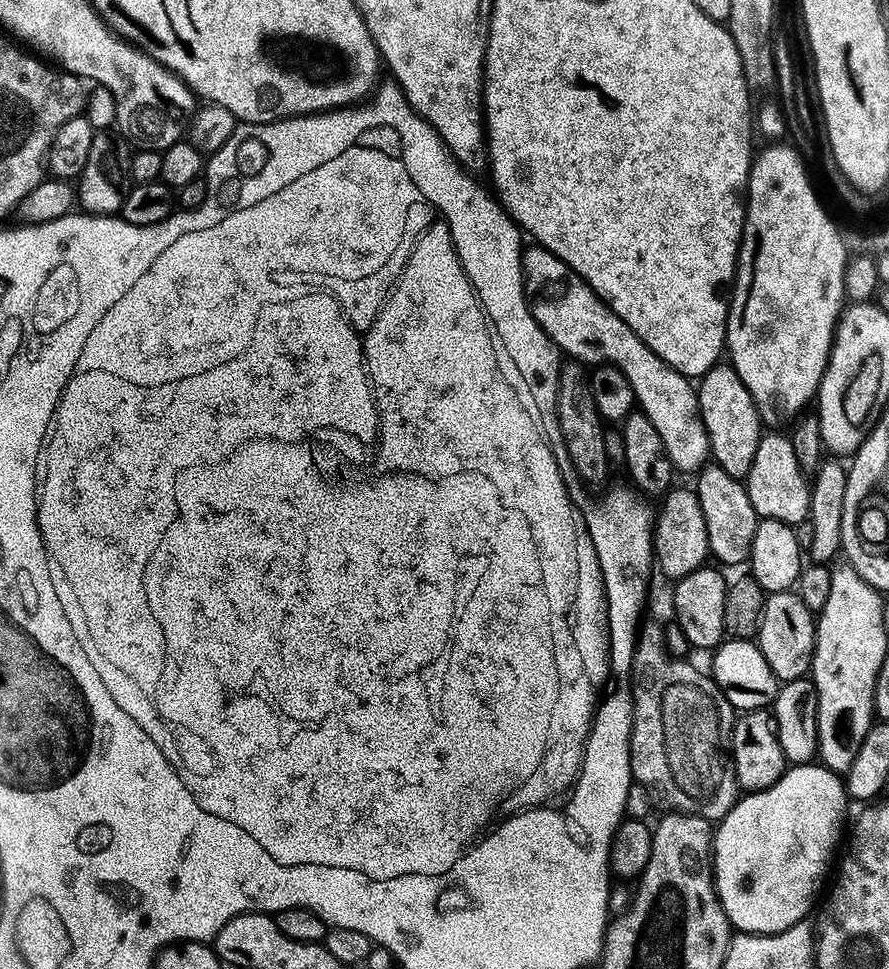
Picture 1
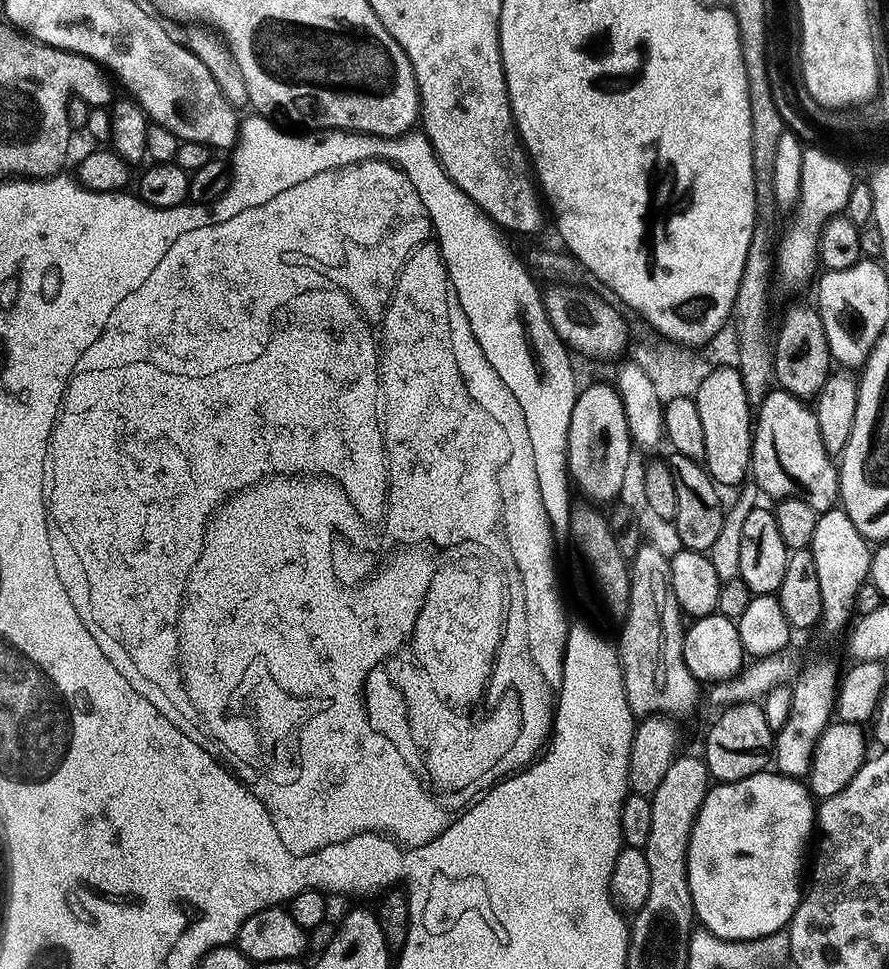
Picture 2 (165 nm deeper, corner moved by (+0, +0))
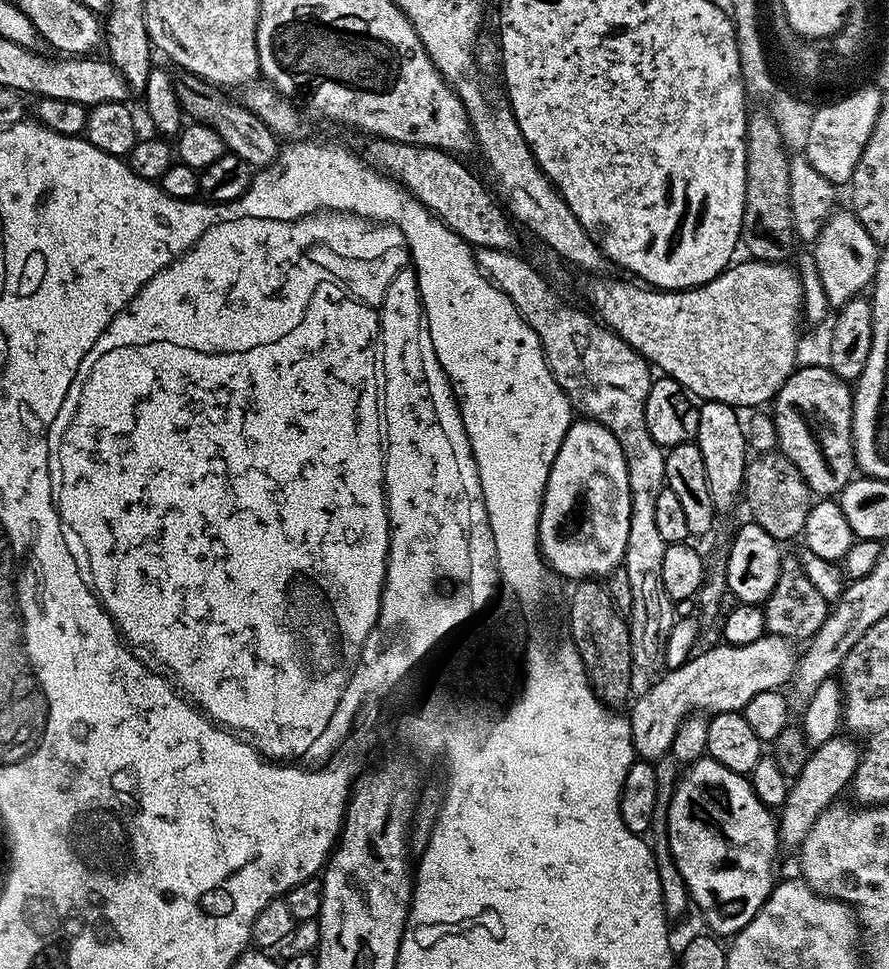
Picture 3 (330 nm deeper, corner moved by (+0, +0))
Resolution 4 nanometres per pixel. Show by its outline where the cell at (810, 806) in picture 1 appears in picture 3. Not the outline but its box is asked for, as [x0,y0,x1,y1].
[667,756,782,938]

